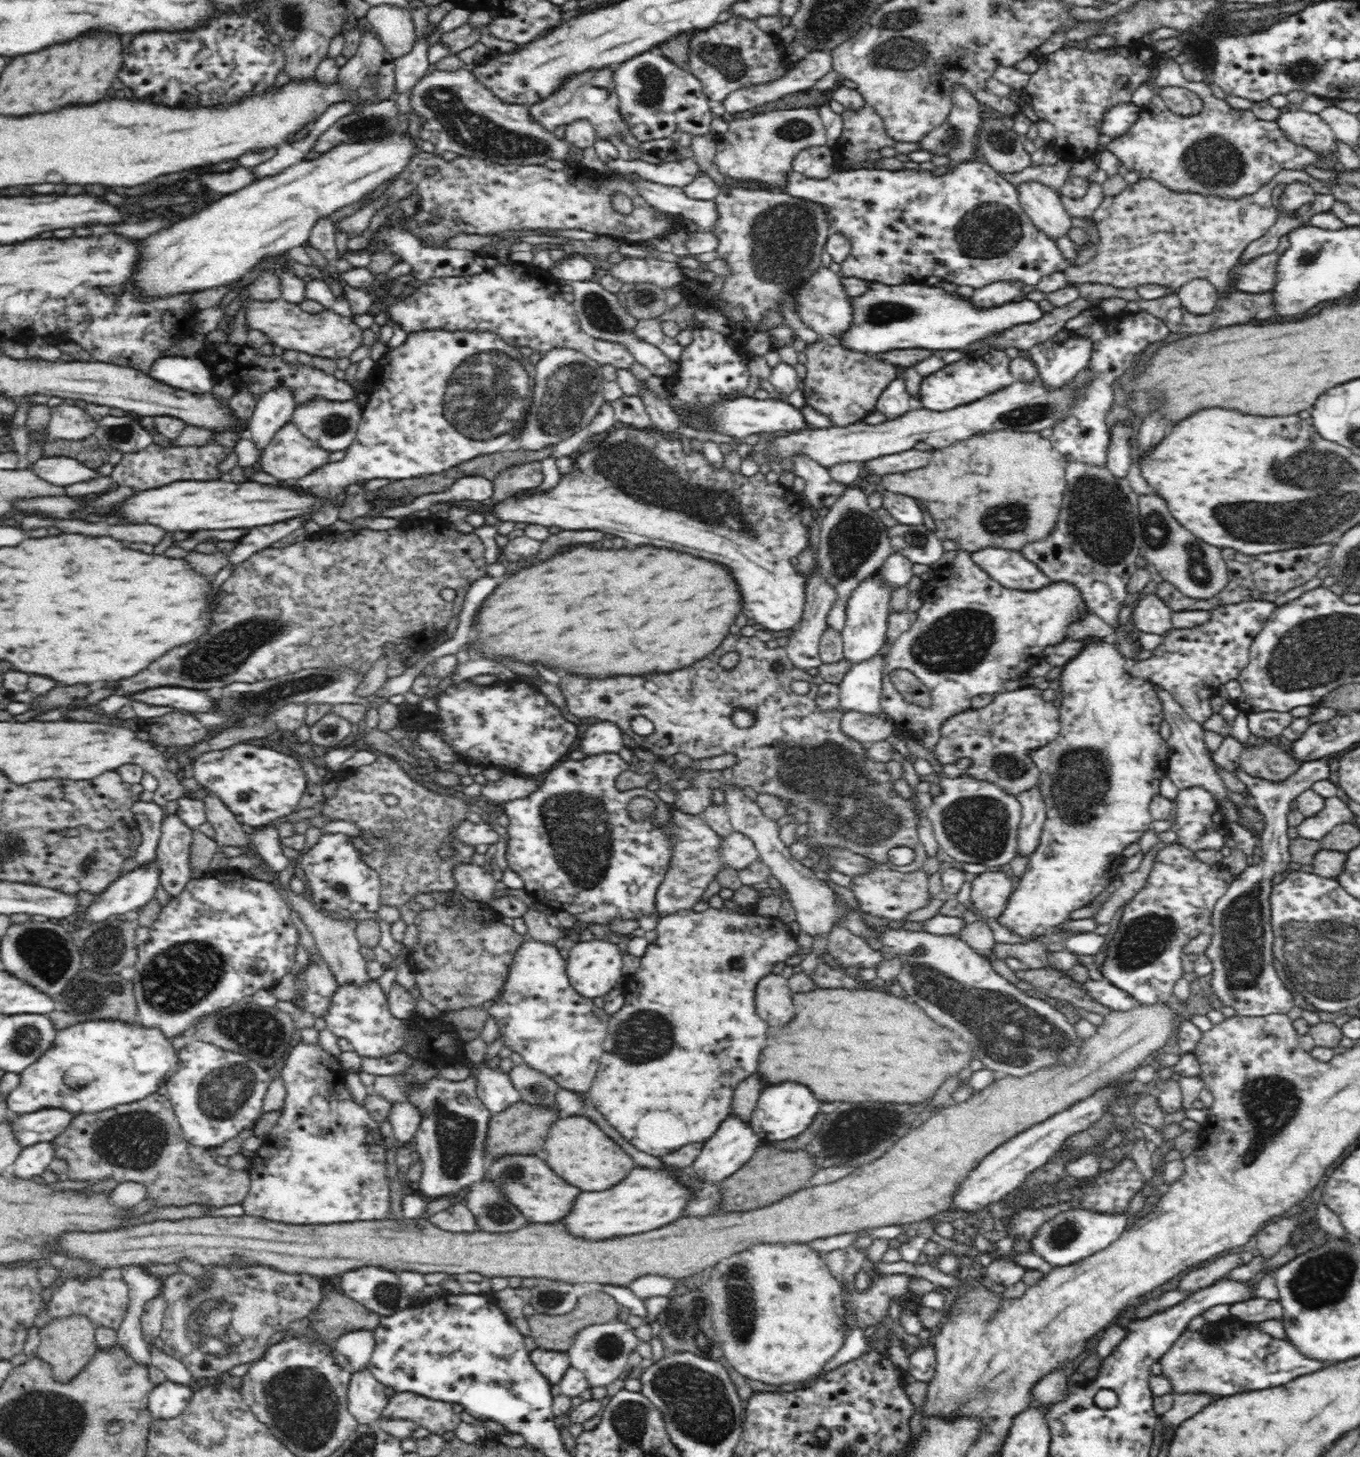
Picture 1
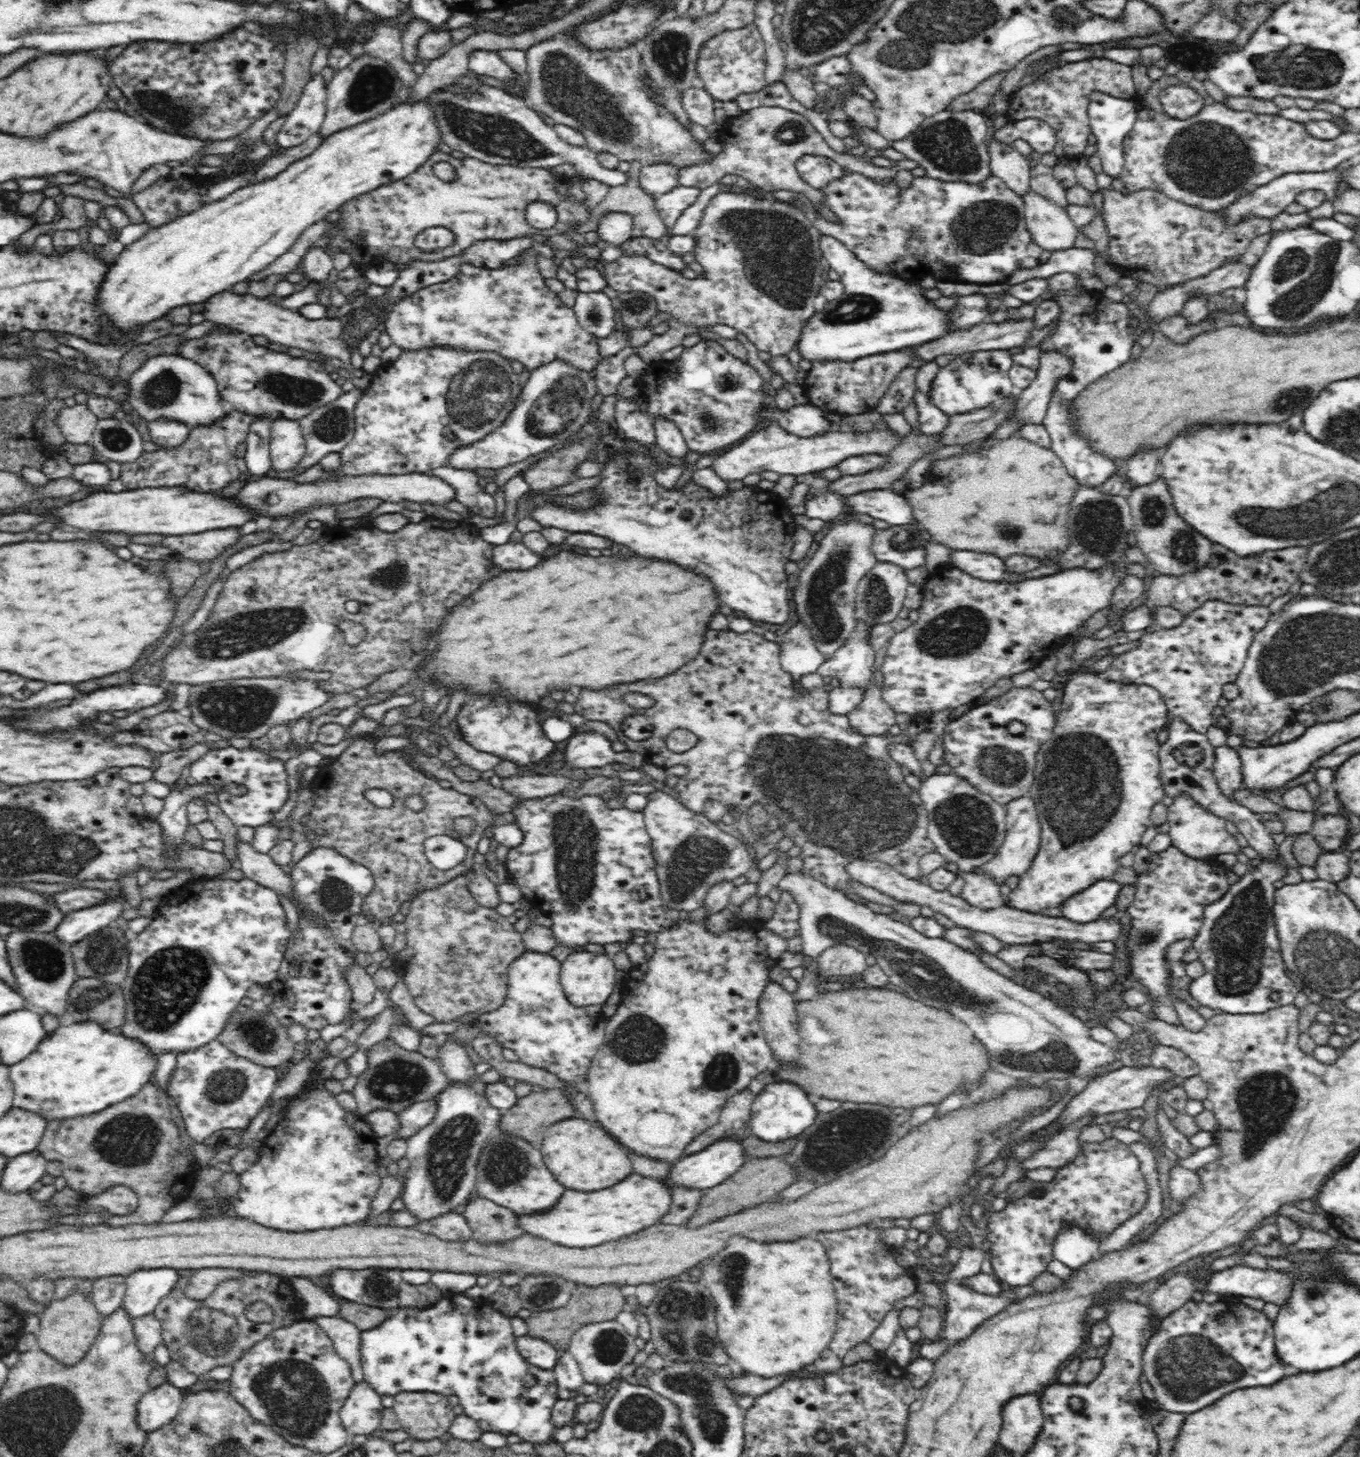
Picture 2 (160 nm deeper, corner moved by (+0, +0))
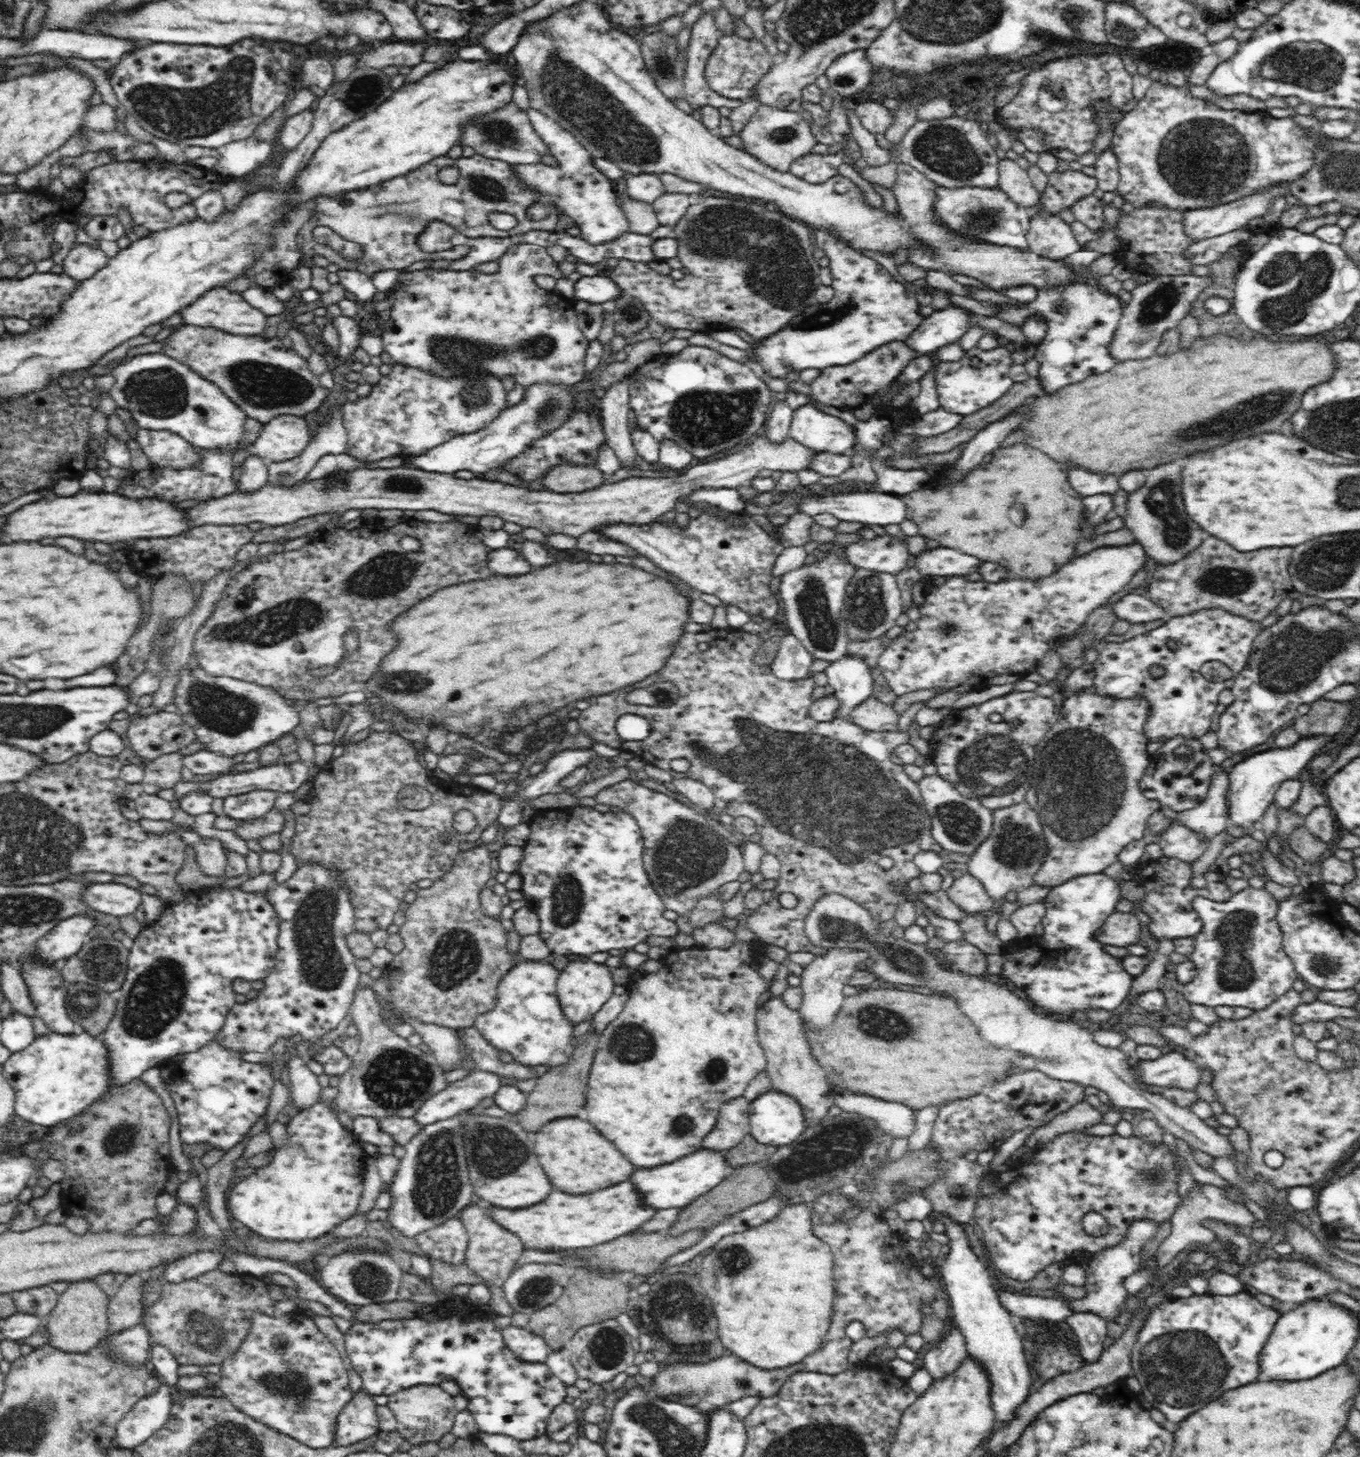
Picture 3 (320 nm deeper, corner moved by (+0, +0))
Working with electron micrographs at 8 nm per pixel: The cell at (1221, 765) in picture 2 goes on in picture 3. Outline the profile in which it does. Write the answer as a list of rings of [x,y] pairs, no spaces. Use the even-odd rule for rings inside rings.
[[[1222,765],[1214,767],[1213,780],[1200,804],[1180,812],[1168,807],[1160,807],[1165,817],[1180,821],[1187,829],[1206,837],[1208,842],[1216,834],[1222,832],[1226,826],[1229,826],[1228,805],[1226,805],[1228,774],[1220,771]]]

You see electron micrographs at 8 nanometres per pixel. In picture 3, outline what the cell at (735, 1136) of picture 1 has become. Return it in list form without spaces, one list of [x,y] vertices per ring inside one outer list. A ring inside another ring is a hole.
[[[702,1149],[670,1164],[660,1165],[658,1168],[638,1169],[638,1172],[632,1174],[632,1178],[634,1178],[634,1182],[638,1182],[638,1186],[642,1186],[642,1190],[646,1190],[646,1202],[650,1202],[650,1206],[658,1206],[658,1210],[683,1209],[695,1198],[718,1186],[733,1169],[726,1162],[725,1155],[722,1152],[715,1154],[708,1149]]]

